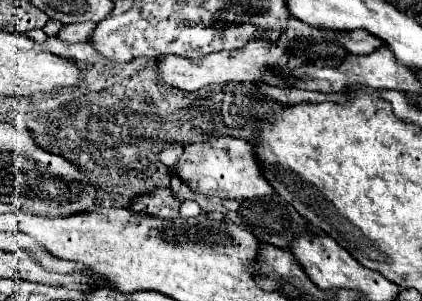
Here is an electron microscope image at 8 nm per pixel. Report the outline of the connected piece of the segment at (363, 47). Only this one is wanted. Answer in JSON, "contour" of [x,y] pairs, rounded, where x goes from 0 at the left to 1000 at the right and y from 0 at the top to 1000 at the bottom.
{"contour":[[[820,103],[815,123],[806,123],[806,136],[839,183],[872,183],[877,169],[905,156],[905,136],[896,123],[872,116],[872,103]]]}

